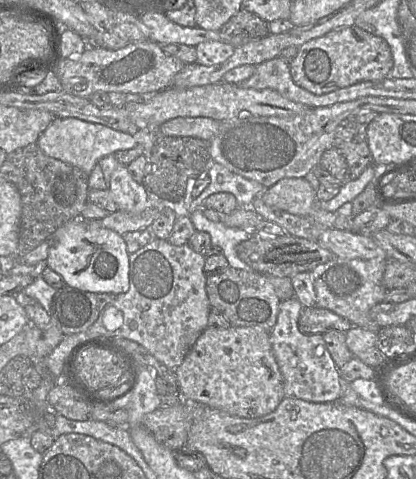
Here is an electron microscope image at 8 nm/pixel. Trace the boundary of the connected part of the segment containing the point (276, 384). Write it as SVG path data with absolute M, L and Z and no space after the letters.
M207 327L174 373L184 400L193 400L236 417L258 418L270 414L285 397L283 377L273 353L270 332L261 328Z

